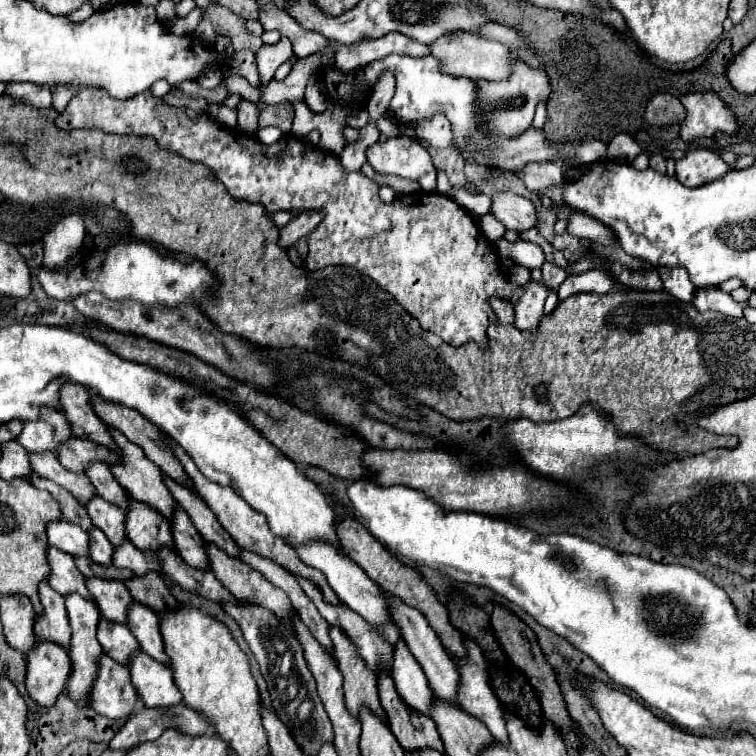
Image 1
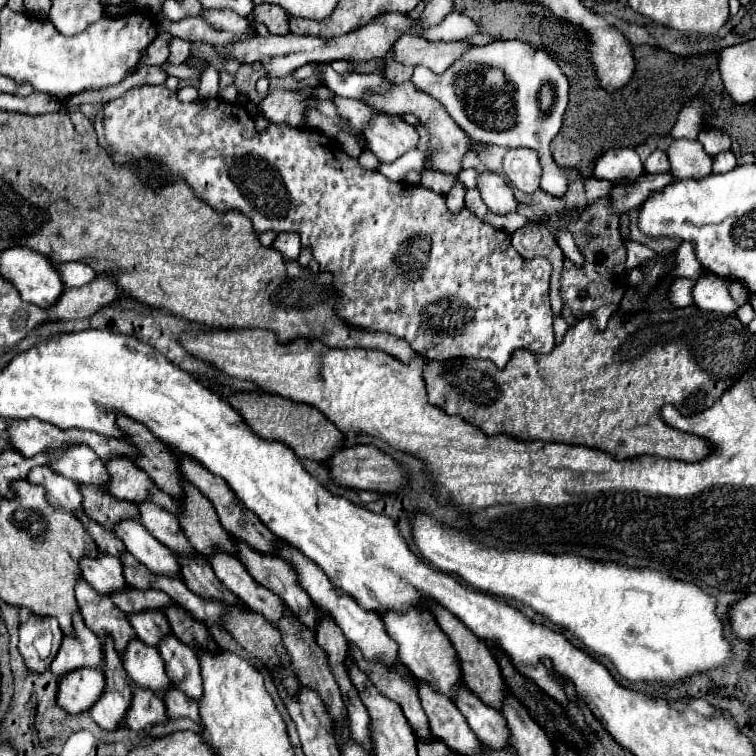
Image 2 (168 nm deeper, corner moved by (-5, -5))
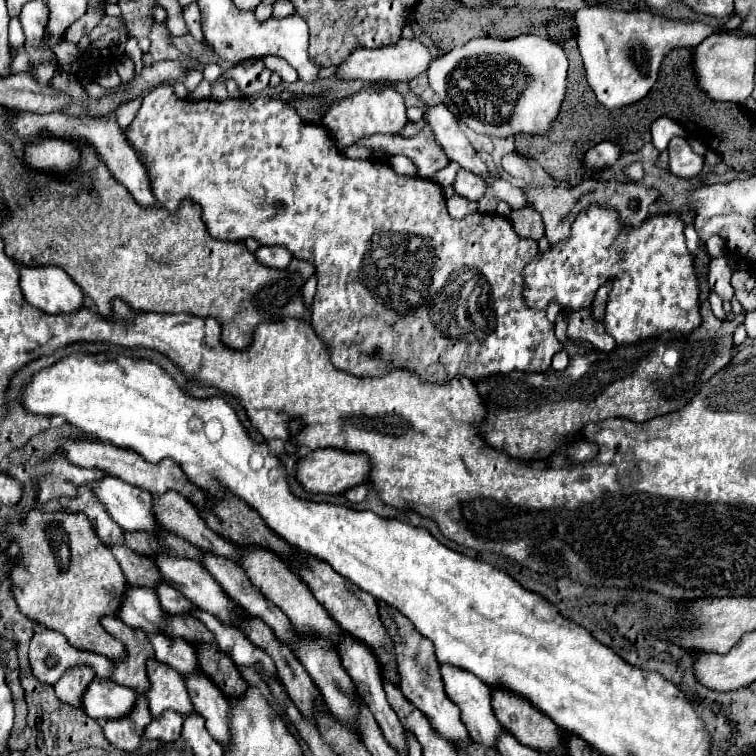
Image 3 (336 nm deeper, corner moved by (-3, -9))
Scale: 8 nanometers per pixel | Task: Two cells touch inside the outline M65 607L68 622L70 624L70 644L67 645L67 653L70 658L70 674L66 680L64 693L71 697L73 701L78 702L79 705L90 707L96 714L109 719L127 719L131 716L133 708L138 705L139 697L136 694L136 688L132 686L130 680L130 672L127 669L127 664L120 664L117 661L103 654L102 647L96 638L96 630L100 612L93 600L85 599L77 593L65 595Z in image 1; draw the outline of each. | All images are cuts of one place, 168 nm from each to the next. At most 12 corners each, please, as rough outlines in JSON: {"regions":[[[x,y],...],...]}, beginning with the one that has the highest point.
{"regions":[[[65,595],[71,635],[64,693],[87,706],[103,655],[93,600]],[[106,655],[87,707],[109,719],[127,719],[138,705],[127,664]]]}

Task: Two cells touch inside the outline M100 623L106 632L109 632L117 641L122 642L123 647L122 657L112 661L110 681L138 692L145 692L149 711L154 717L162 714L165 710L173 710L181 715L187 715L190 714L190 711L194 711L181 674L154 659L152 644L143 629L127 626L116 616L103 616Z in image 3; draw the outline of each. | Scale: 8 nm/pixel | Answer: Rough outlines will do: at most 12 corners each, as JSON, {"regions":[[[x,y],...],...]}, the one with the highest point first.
{"regions":[[[116,616],[101,626],[122,642],[110,681],[148,690],[146,661],[154,650],[143,629]],[[146,661],[145,693],[151,715],[194,711],[179,672]]]}

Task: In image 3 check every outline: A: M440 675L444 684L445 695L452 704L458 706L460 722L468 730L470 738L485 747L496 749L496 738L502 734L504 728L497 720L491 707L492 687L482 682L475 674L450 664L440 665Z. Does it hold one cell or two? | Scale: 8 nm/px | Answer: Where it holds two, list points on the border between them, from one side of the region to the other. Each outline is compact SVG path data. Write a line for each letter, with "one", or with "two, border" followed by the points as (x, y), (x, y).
A: one

